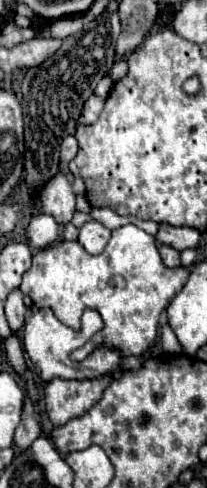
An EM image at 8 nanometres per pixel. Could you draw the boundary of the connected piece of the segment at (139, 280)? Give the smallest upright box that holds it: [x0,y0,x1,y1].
[20,223,188,361]

